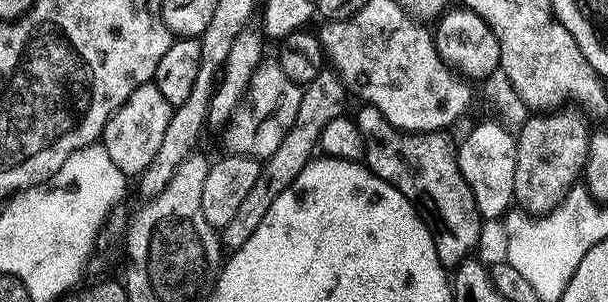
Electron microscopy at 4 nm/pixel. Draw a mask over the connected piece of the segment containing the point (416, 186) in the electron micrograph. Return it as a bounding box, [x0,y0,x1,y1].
[355,104,483,267]

